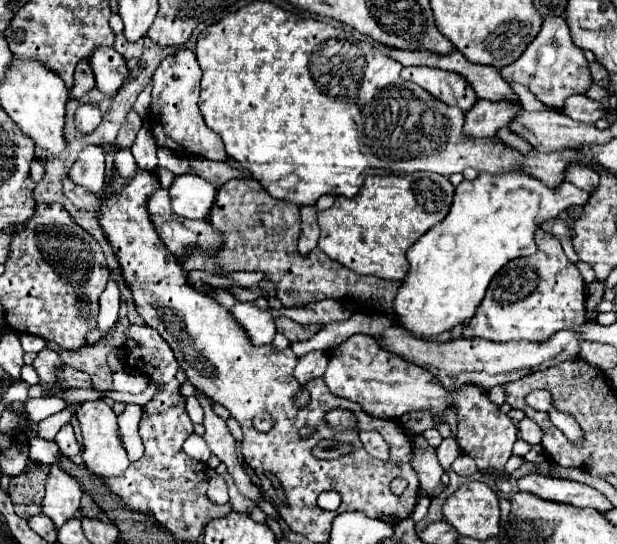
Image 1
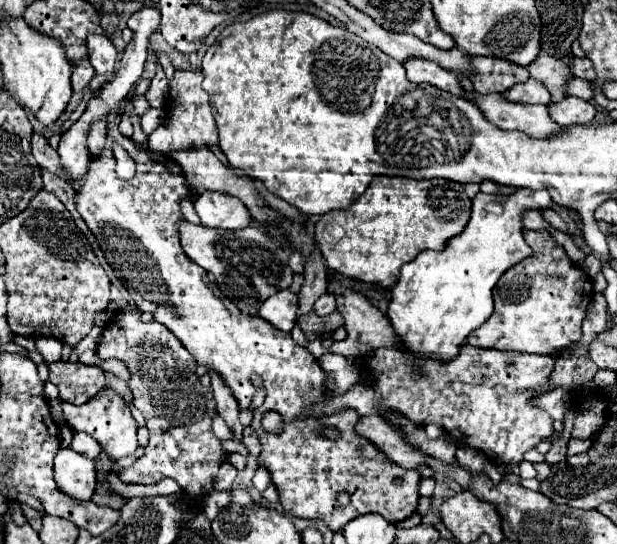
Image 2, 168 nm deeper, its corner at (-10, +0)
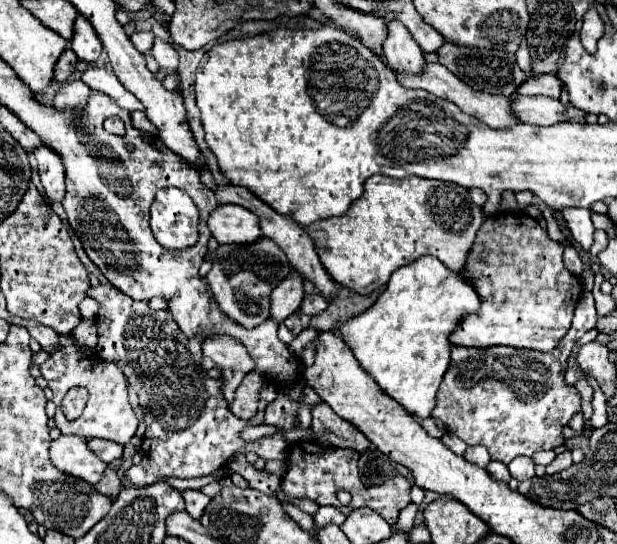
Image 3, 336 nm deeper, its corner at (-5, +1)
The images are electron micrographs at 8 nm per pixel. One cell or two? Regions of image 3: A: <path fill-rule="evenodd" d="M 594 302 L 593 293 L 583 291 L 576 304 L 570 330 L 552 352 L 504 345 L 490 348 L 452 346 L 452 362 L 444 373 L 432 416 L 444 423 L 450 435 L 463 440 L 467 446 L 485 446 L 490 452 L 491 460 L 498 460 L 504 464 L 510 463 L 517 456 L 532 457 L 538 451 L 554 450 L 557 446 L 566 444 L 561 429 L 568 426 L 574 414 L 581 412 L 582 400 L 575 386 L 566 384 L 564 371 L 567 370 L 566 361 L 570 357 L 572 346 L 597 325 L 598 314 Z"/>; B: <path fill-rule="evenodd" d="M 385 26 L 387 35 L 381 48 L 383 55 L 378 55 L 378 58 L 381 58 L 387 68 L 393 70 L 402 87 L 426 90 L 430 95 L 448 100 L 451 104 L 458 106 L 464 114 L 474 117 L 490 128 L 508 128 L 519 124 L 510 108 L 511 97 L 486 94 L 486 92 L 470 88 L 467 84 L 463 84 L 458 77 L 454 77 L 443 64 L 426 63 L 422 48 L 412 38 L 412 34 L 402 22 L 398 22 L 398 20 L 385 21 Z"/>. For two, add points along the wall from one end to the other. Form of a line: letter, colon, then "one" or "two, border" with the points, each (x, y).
A: one
B: two, border (383, 55), (382, 57), (400, 72), (416, 72), (425, 62)

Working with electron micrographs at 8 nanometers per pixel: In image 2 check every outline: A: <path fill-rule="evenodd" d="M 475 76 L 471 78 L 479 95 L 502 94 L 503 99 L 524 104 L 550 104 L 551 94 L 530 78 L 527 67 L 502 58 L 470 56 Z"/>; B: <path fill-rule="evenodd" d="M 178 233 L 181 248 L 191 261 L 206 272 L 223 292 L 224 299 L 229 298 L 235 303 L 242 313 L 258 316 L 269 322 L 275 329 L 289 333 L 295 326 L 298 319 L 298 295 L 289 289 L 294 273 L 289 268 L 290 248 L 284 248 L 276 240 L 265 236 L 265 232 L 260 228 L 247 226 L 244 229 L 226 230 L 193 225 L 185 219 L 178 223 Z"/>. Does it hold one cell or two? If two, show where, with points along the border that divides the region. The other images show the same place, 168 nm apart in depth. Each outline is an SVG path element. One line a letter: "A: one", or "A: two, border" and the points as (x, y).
A: two, border (530, 78), (513, 84), (501, 93)
B: two, border (288, 288), (271, 294), (259, 306), (258, 315)

